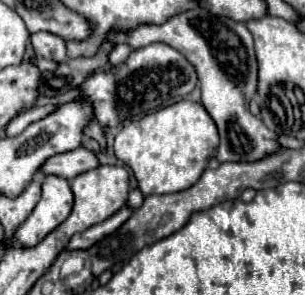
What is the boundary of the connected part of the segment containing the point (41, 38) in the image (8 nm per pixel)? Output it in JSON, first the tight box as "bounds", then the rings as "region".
{"bounds":[31,31,67,63],"region":[[[39,31],[31,35],[31,43],[35,49],[37,57],[45,57],[51,59],[55,63],[65,63],[67,61],[67,53],[65,53],[65,41],[53,33],[47,31]]]}

